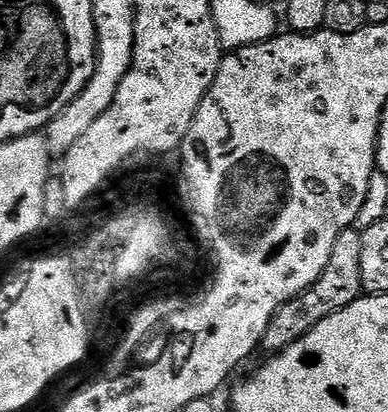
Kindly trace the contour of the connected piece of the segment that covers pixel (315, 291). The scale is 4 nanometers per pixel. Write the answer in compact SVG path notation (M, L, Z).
M356 228L343 231L343 235L339 235L339 239L335 239L335 248L331 250L331 259L327 259L327 267L323 271L323 275L319 275L319 279L315 279L315 283L310 289L303 291L295 299L283 303L283 307L279 307L279 311L275 311L271 323L267 323L267 331L261 340L261 349L264 352L267 351L266 354L272 355L291 347L291 343L303 339L303 335L307 335L307 331L311 331L311 327L323 323L323 319L327 319L327 315L335 315L335 311L343 311L343 307L355 303L363 295L361 288L363 283L362 247L363 239Z

